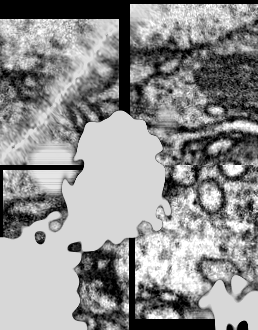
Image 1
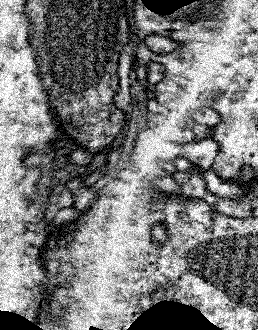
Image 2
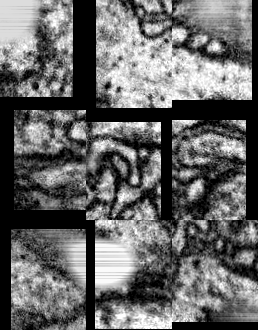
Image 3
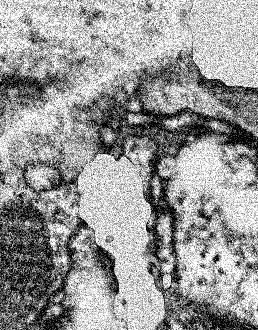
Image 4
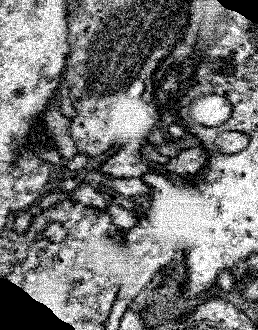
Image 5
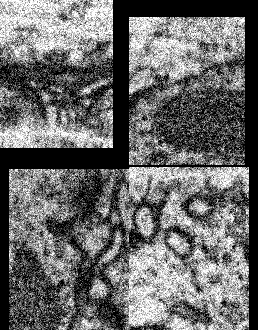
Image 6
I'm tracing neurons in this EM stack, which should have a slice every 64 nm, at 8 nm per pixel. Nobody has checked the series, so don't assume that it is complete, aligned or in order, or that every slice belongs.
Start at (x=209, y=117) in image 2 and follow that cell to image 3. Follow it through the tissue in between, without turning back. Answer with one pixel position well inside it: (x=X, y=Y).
(x=121, y=167)

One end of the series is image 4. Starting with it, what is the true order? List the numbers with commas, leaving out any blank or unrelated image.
4, 2, 6, 1, 5, 3

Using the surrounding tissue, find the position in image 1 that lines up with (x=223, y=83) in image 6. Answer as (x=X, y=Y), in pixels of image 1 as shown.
(x=257, y=47)

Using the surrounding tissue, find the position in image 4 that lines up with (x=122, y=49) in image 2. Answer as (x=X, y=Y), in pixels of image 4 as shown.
(x=244, y=127)

